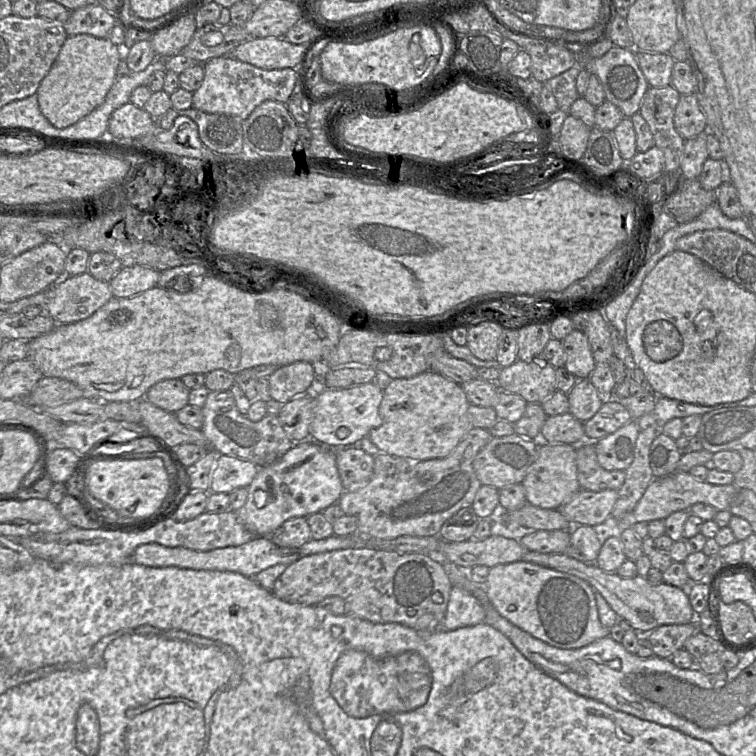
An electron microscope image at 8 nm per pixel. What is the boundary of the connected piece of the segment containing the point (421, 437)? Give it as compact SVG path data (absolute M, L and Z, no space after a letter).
M425 371L411 378L384 380L383 398L379 406L382 424L373 428L367 437L377 446L380 453L415 460L444 458L473 428L468 417L469 405L461 385L434 371Z

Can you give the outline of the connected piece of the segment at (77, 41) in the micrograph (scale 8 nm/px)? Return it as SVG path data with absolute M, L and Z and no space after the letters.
M89 34L68 36L36 92L43 115L56 128L69 127L103 103L119 75L123 49L108 38Z

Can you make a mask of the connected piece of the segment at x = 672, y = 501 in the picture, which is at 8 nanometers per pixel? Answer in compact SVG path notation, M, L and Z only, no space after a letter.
M676 470L661 478L654 478L635 508L621 520L614 520L610 515L603 526L603 538L604 532L605 534L618 534L619 536L622 531L631 528L635 523L665 520L674 512L689 511L689 509L697 503L709 504L718 511L727 510L737 490L734 483L728 485L714 485L706 481L698 481L687 472Z

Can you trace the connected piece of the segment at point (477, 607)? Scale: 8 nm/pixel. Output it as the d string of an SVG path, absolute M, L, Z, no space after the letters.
M453 586L450 591L444 630L475 626L485 622L485 610L476 597L468 591Z

